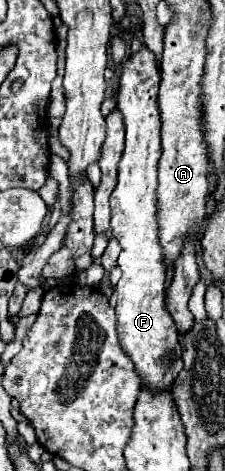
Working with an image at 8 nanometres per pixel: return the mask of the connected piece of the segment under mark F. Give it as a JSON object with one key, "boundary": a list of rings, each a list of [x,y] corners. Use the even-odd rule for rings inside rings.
{"boundary":[[[142,48],[138,54],[128,56],[122,62],[122,76],[118,88],[118,110],[122,112],[124,126],[126,126],[126,148],[122,160],[118,164],[118,184],[110,194],[110,208],[112,208],[112,236],[120,242],[122,252],[118,258],[118,266],[122,268],[122,278],[118,280],[116,294],[116,326],[120,332],[120,344],[132,358],[136,372],[150,390],[166,390],[174,382],[180,372],[180,344],[178,344],[178,330],[172,322],[164,306],[164,262],[162,250],[158,242],[158,218],[156,218],[156,186],[158,186],[158,158],[162,154],[160,148],[160,112],[158,112],[158,88],[160,88],[160,72],[156,68],[156,58],[148,48]]]}

